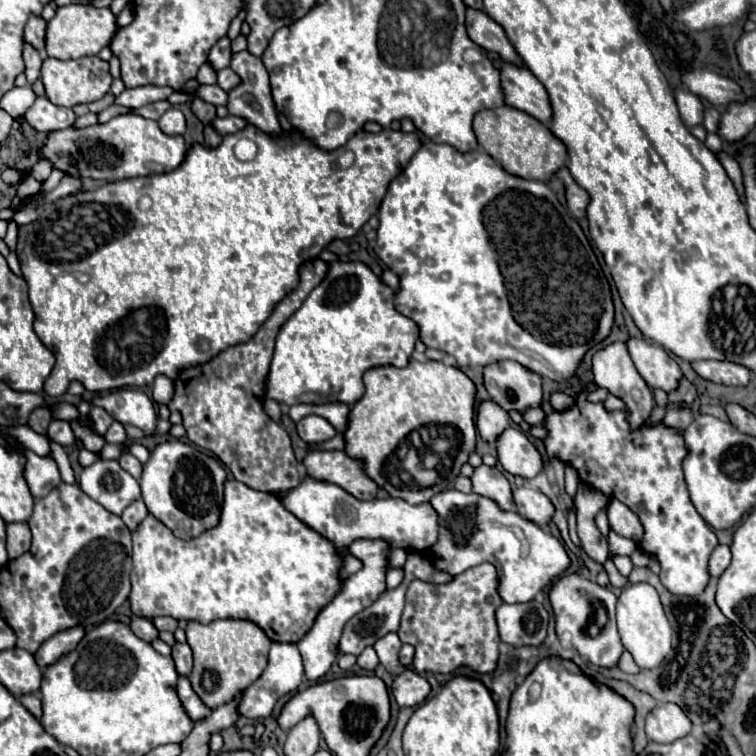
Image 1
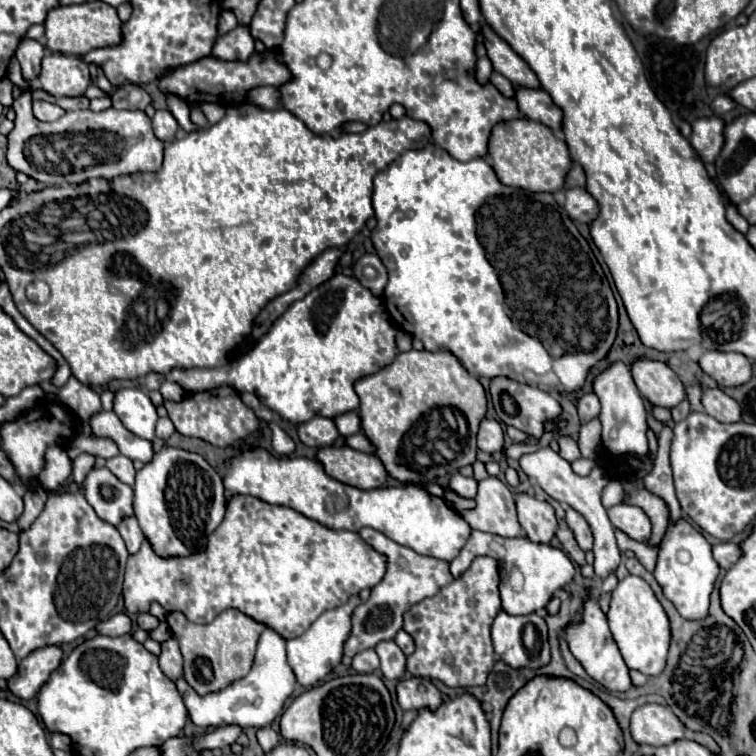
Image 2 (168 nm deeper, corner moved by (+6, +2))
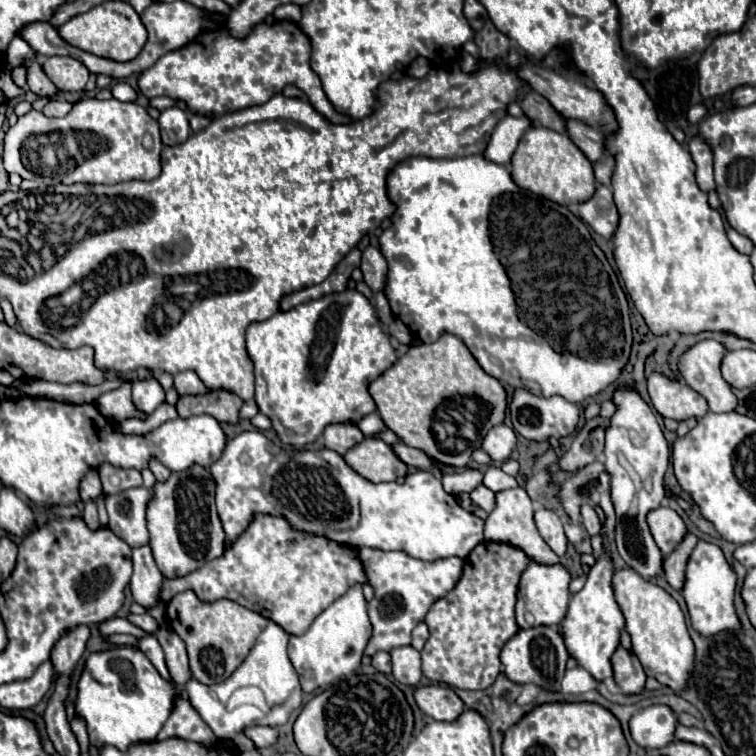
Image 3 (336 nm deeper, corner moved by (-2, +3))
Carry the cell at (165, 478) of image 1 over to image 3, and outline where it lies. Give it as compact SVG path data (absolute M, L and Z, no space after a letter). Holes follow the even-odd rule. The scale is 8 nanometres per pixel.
M193 466L185 472L173 472L167 482L157 482L147 508L153 558L165 578L191 574L203 564L223 554L225 532L215 510L215 480L209 470Z

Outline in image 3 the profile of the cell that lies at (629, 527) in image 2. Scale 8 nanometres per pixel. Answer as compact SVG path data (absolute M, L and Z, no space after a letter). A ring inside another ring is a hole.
M659 506L657 510L649 512L647 522L649 522L651 534L657 542L657 546L661 548L663 556L669 556L683 542L683 538L687 534L685 522L669 506Z

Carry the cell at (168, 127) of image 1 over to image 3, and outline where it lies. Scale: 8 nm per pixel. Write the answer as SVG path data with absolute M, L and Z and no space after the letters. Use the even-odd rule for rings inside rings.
M167 108L159 116L159 128L161 128L161 140L167 146L181 144L189 138L189 116L181 108Z

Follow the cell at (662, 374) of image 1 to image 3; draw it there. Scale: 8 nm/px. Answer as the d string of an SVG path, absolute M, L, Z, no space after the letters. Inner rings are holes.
M651 374L649 380L649 396L655 410L663 418L673 418L677 422L687 418L703 418L707 414L707 400L691 390L687 384L679 380L669 380L661 374Z

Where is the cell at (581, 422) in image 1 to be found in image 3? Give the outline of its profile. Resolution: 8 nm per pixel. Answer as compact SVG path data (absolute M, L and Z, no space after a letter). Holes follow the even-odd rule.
M699 540L697 548L693 550L689 564L687 564L683 598L685 598L687 608L689 608L691 626L701 636L715 636L719 632L741 630L741 622L739 622L735 606L733 606L735 586L737 586L737 576L735 576L733 568L727 564L721 548L715 544L707 544L707 542Z

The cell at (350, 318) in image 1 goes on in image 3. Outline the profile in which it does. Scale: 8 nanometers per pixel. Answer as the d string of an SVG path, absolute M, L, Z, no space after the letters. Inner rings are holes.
M355 290L335 296L327 294L319 300L303 302L293 310L277 312L265 322L251 322L247 328L247 350L255 364L255 402L259 412L271 420L279 440L291 446L315 442L323 436L323 430L329 424L357 424L363 416L375 412L377 406L367 384L371 384L397 360L389 338L379 326L379 318L371 302Z

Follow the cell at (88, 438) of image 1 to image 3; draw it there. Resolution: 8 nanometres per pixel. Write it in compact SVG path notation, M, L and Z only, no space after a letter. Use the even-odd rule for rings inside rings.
M85 502L83 504L83 520L91 530L97 530L99 526L99 516L97 516L97 504L93 502Z

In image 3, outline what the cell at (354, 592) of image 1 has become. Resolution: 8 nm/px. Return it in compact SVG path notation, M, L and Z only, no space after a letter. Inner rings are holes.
M361 584L351 586L341 598L327 606L301 636L289 638L289 660L295 666L303 692L315 692L331 684L335 678L353 672L361 664L363 650L371 638L371 622L367 616L367 602L361 592Z

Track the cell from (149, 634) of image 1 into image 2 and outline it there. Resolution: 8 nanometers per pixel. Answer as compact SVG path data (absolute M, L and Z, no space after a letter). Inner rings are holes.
M117 613L111 619L107 619L101 625L97 625L97 631L103 633L103 635L111 635L111 637L131 633L131 619L125 613Z

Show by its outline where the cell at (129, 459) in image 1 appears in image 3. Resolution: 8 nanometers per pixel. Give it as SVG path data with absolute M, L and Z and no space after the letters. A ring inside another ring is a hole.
M103 464L99 476L103 482L105 494L117 494L121 490L143 486L143 478L139 470L119 470L119 468L113 468L111 464Z

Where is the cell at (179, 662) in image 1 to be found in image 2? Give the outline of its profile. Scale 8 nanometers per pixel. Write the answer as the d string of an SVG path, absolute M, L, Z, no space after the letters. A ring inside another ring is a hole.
M167 639L165 643L161 643L161 655L159 655L159 665L161 671L171 679L177 681L183 675L183 657L181 651L177 647L175 639Z

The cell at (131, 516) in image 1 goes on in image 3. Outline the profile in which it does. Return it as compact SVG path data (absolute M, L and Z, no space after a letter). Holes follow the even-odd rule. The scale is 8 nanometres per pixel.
M135 548L133 550L133 576L129 580L129 590L133 600L143 608L153 608L161 604L161 584L163 576L153 560L151 548Z

